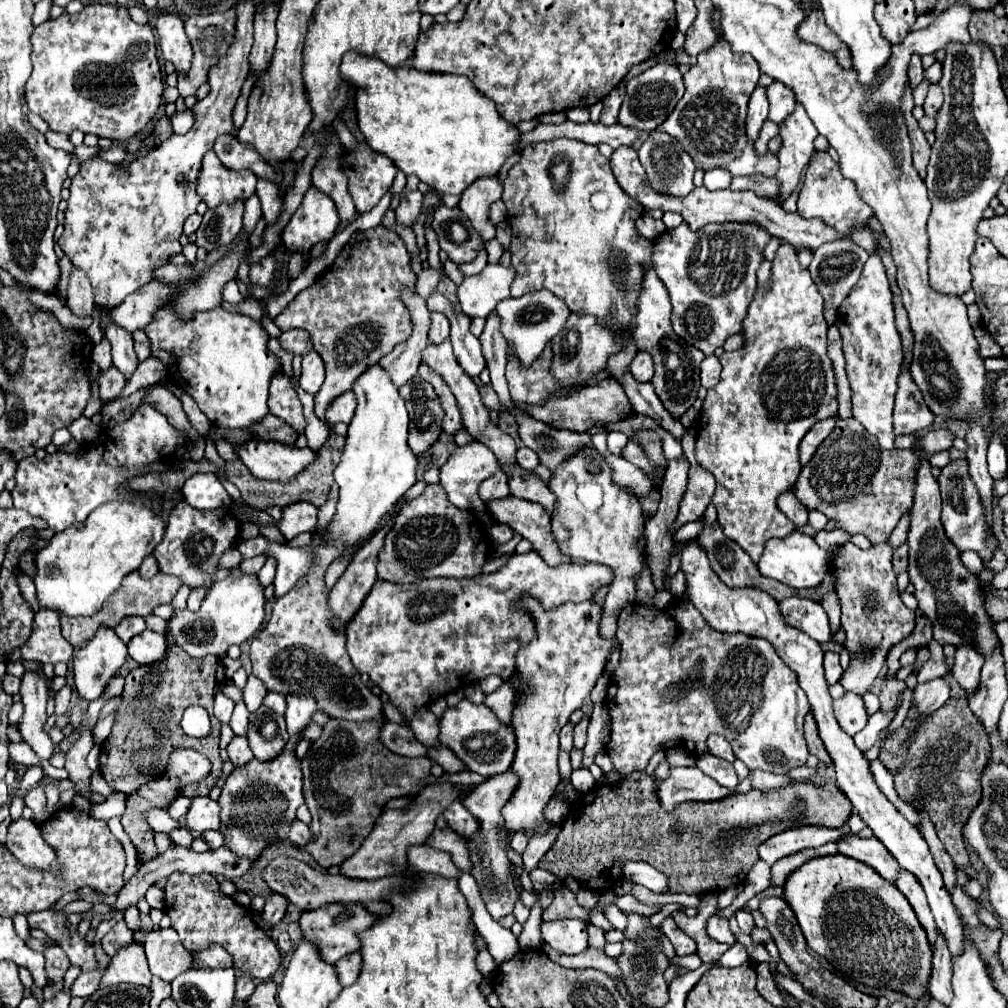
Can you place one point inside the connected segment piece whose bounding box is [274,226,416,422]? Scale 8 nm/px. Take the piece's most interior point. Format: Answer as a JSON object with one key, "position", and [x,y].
{"position":[353,314]}

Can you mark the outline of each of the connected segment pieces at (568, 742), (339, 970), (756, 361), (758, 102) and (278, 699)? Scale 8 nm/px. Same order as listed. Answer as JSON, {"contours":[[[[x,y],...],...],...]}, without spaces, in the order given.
{"contours":[[[[568,722],[560,732],[560,748],[566,752],[572,750],[572,730],[574,730],[574,726]]],[[[352,952],[344,958],[340,958],[340,962],[334,964],[336,966],[336,974],[340,978],[342,986],[352,986],[360,974],[360,966],[362,966],[362,958],[360,952]]],[[[782,244],[772,262],[770,288],[756,288],[748,316],[742,322],[740,334],[744,336],[744,346],[720,356],[720,382],[708,390],[700,410],[696,460],[716,478],[716,494],[712,504],[718,510],[718,522],[724,534],[738,542],[738,546],[742,546],[754,562],[760,558],[766,540],[794,532],[792,522],[776,508],[776,498],[782,492],[792,490],[796,484],[802,468],[798,462],[798,444],[804,434],[816,422],[836,416],[838,410],[832,362],[826,356],[828,324],[822,314],[822,302],[824,300],[818,294],[810,272],[798,262],[796,248]]],[[[758,86],[750,98],[748,104],[748,118],[746,118],[746,130],[748,138],[754,144],[758,140],[758,134],[768,118],[768,98],[766,98],[766,88]]],[[[268,692],[264,702],[262,702],[266,708],[272,708],[276,714],[284,716],[284,710],[286,710],[286,702],[284,702],[284,696],[278,694],[278,692]]]]}

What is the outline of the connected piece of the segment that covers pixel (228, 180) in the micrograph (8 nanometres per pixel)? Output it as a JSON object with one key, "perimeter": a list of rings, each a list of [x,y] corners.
{"perimeter":[[[208,150],[202,160],[202,172],[198,180],[198,194],[208,208],[216,208],[226,202],[244,202],[256,192],[256,176],[250,170],[226,170],[216,158],[214,150]]]}

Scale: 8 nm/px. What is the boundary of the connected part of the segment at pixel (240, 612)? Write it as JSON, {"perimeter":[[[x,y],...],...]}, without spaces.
{"perimeter":[[[236,574],[226,580],[214,582],[208,590],[206,598],[198,612],[174,610],[168,620],[168,634],[184,652],[192,658],[204,658],[206,654],[214,654],[224,658],[232,644],[242,644],[250,640],[264,620],[264,588],[254,574]]]}

